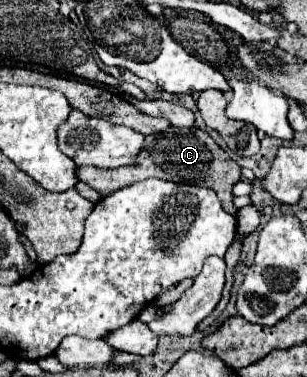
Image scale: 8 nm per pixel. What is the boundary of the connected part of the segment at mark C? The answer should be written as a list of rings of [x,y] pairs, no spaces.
[[[170,126],[166,132],[150,134],[144,138],[144,146],[140,154],[136,156],[134,164],[104,170],[98,166],[80,166],[76,170],[78,180],[90,184],[94,190],[98,190],[102,196],[112,194],[114,190],[120,190],[128,184],[134,184],[138,180],[146,178],[160,178],[160,180],[172,180],[172,182],[188,182],[194,186],[206,186],[212,188],[224,210],[230,214],[236,214],[236,208],[232,204],[232,186],[240,180],[240,166],[228,158],[228,154],[200,128],[174,128]]]

